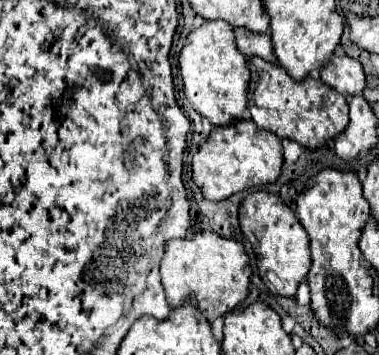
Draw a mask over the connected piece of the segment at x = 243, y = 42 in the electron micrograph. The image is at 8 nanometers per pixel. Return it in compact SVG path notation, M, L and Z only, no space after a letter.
M238 29L234 33L236 33L236 45L244 57L248 57L248 59L250 57L262 57L270 63L276 61L274 47L272 47L272 41L268 35L256 35L248 29Z

